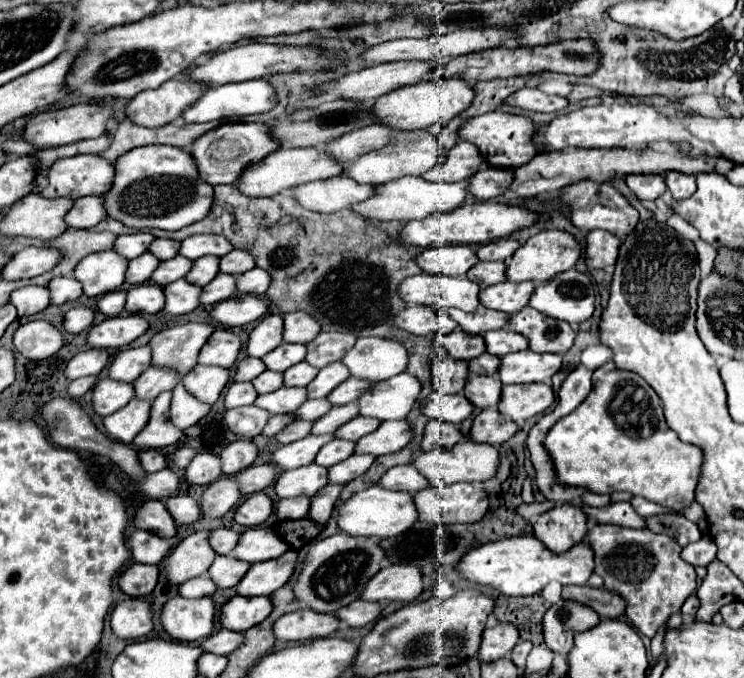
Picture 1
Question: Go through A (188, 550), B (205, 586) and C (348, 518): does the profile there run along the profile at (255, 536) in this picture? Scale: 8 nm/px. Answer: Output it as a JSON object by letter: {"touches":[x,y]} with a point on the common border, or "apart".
{"A":"apart","B":"apart","C":"apart"}

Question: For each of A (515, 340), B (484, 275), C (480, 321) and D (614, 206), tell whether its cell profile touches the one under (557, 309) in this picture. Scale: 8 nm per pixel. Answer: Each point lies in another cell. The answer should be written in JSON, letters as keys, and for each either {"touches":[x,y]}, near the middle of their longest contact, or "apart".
{"A":"apart","B":"apart","C":"apart","D":"apart"}

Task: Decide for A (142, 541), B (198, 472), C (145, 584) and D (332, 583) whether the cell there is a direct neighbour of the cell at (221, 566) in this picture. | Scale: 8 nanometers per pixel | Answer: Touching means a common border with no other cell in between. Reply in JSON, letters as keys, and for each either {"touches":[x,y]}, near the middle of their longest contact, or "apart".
{"A":"apart","B":"apart","C":"apart","D":"apart"}

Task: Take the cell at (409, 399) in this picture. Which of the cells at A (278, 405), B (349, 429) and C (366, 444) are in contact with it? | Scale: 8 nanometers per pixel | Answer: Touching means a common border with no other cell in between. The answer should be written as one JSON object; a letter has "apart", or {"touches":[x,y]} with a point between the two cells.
{"A":"apart","B":{"touches":[371,416]},"C":{"touches":[394,419]}}

